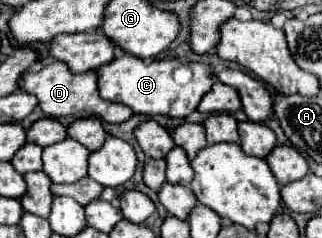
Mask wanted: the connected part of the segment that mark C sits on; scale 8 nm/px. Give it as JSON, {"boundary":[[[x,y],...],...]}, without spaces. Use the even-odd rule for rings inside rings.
{"boundary":[[[122,54],[110,64],[96,70],[100,96],[110,102],[126,104],[136,114],[164,114],[172,118],[186,118],[198,108],[202,96],[212,88],[216,80],[214,70],[208,64],[191,62],[178,66],[178,60],[140,60],[130,54]]]}

